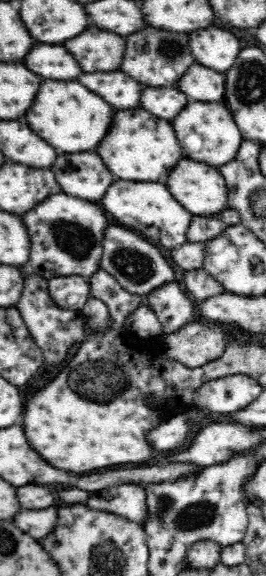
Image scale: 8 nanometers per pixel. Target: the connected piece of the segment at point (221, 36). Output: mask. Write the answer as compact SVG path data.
M205 27L201 31L189 33L189 45L193 57L201 65L215 71L227 71L241 51L239 39L217 27Z

